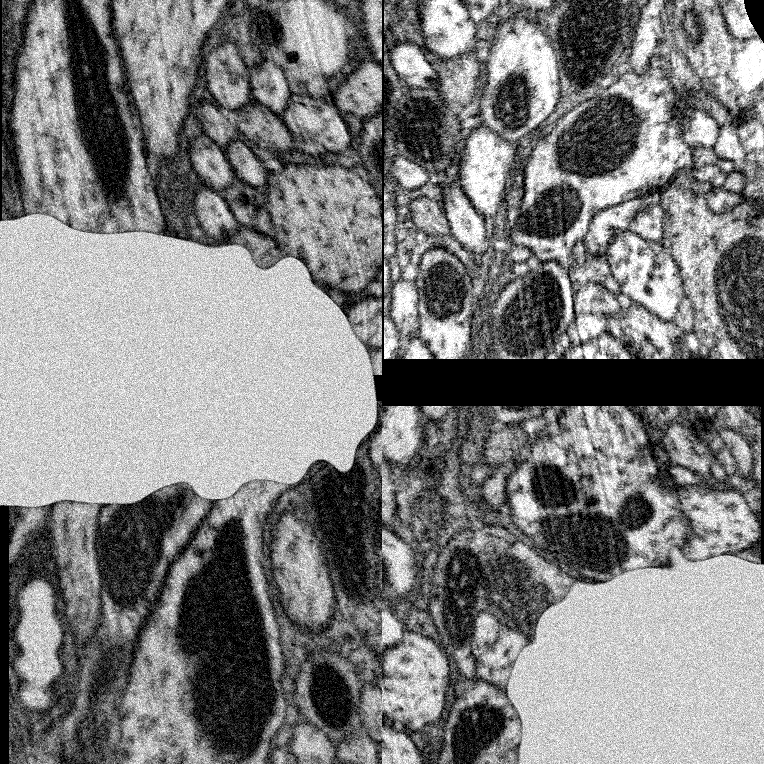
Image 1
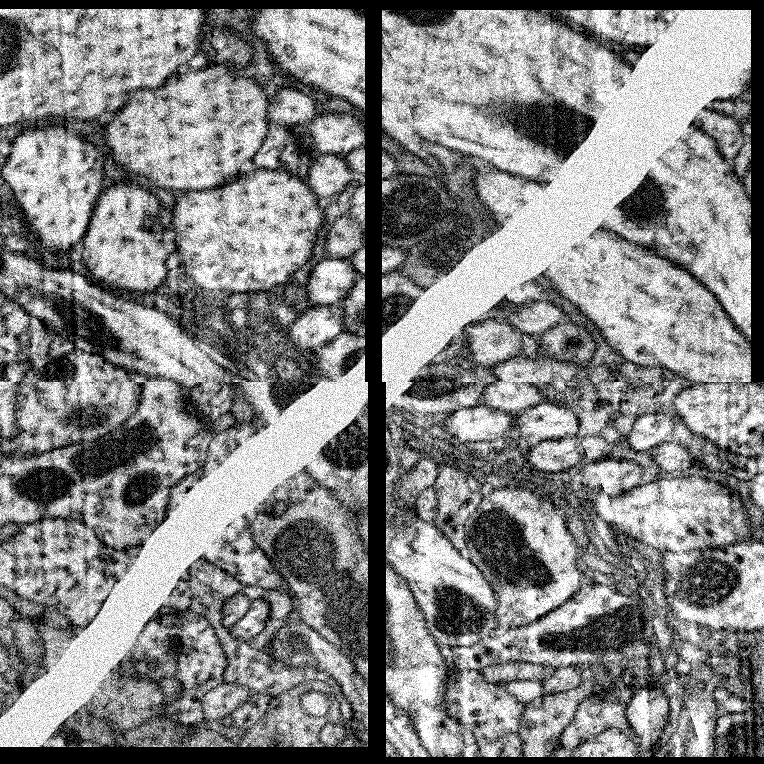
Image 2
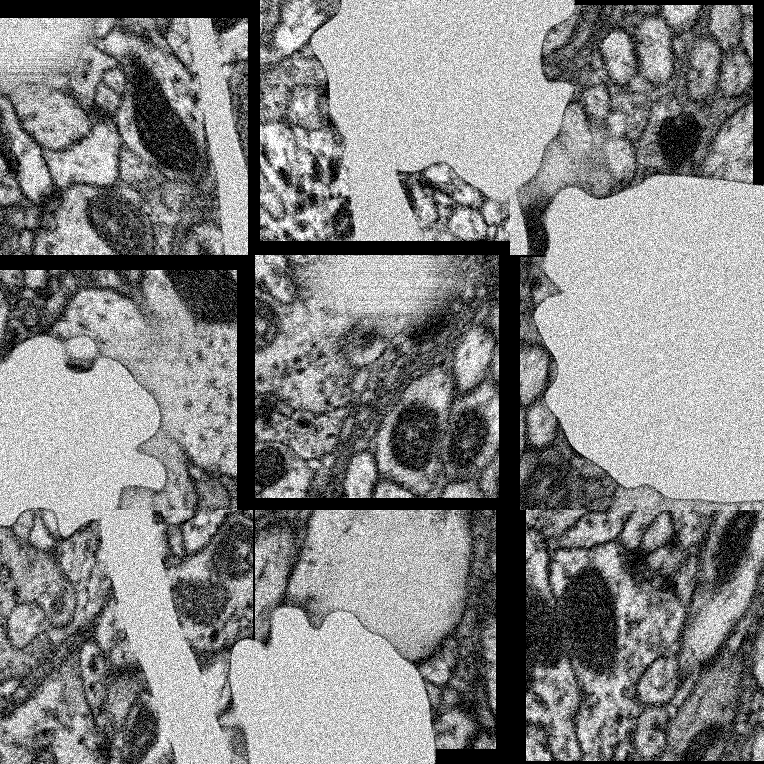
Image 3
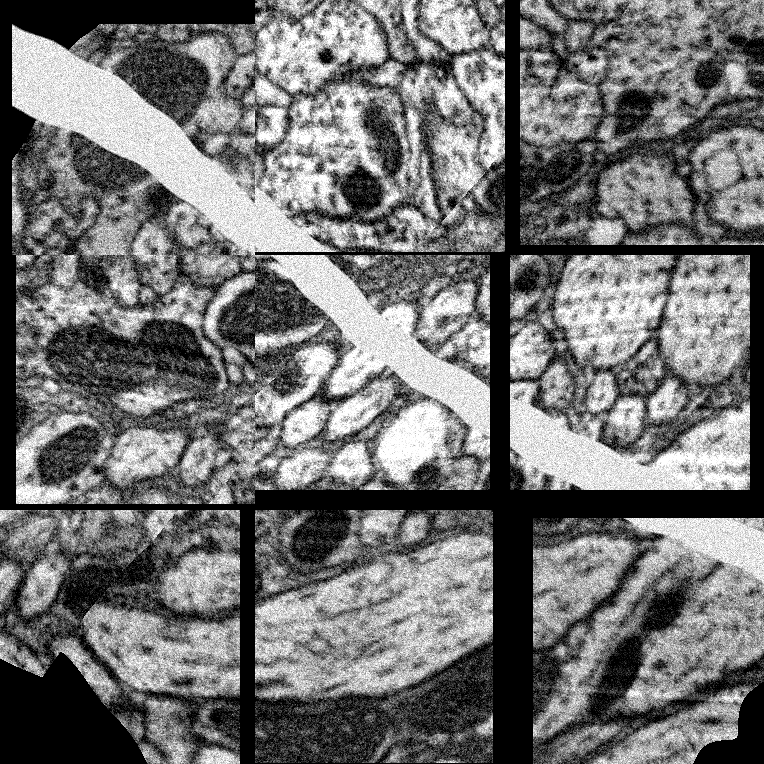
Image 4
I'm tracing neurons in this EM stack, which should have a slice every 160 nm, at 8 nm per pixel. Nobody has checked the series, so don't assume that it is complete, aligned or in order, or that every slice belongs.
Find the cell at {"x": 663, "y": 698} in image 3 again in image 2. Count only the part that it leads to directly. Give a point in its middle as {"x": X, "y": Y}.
{"x": 121, "y": 484}

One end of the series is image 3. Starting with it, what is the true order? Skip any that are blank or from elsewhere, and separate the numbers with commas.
3, 2, 4, 1

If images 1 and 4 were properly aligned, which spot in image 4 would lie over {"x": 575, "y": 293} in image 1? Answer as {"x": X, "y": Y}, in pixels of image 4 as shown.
{"x": 234, "y": 282}

